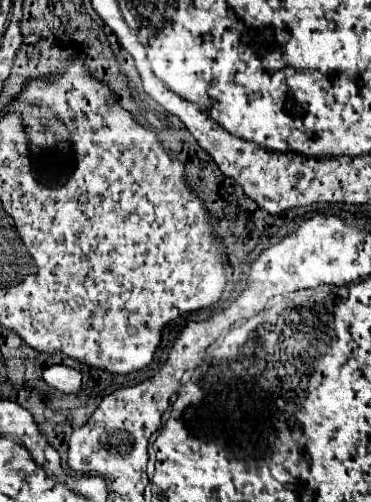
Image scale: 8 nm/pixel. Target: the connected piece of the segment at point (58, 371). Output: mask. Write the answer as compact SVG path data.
M64 364L58 366L50 366L44 370L44 380L46 384L50 384L52 388L66 392L66 394L78 394L82 388L82 376L78 370L68 368Z

